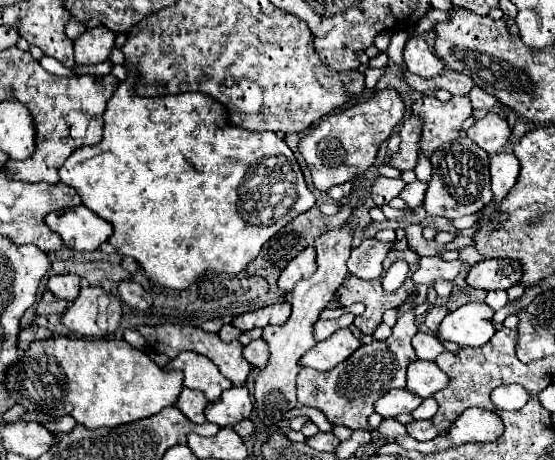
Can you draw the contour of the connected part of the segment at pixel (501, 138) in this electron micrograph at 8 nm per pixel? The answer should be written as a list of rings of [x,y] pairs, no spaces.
[[[487,113],[467,131],[467,137],[475,141],[481,149],[485,149],[489,155],[493,155],[493,153],[499,153],[503,145],[509,141],[511,129],[501,115]]]

